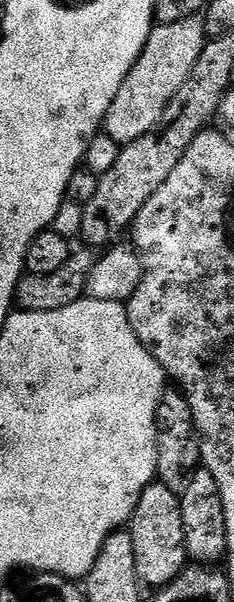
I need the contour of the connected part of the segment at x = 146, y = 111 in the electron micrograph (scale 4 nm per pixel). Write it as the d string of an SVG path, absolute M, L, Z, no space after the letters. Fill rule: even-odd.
M200 16L179 19L179 23L154 24L139 59L123 79L123 87L119 87L119 95L115 95L115 103L107 111L103 132L123 146L154 129L167 103L175 99L175 91L187 83L187 75L199 63L206 40L205 22Z

